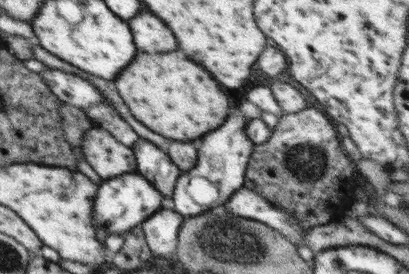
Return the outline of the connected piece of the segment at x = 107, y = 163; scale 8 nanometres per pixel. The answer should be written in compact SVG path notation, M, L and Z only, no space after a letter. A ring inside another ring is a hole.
M93 126L85 132L82 153L105 181L124 173L138 173L134 149L123 145L100 126Z

